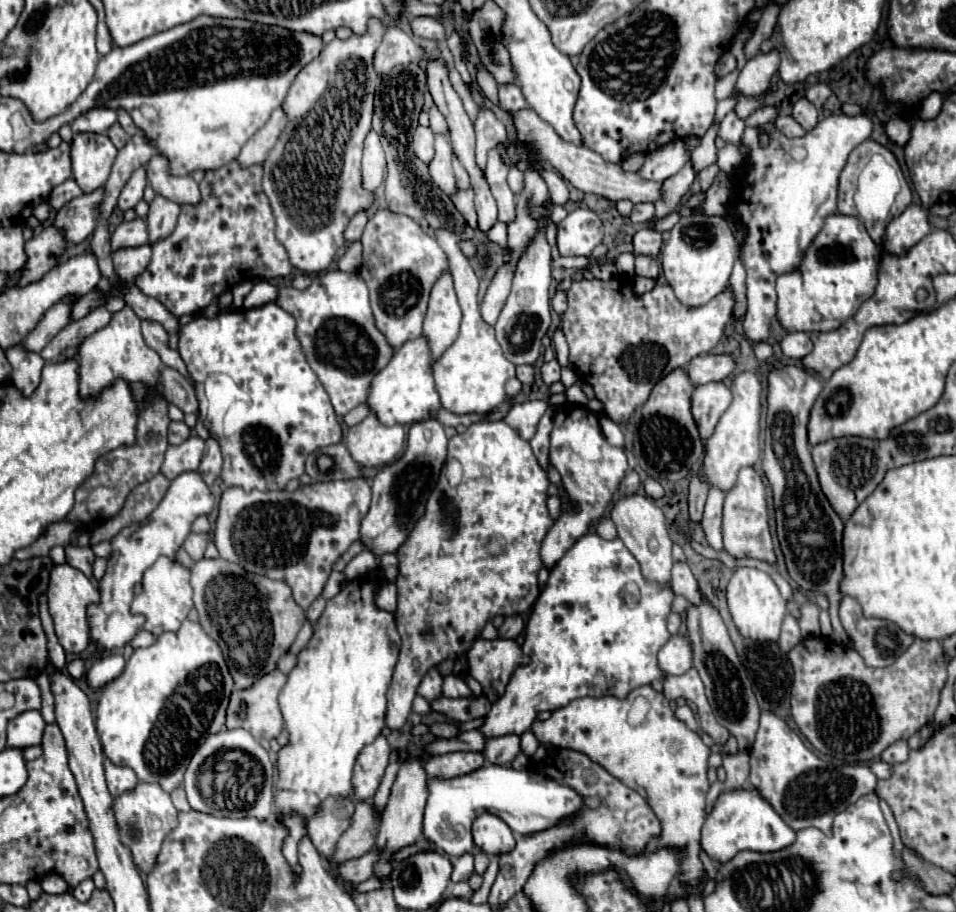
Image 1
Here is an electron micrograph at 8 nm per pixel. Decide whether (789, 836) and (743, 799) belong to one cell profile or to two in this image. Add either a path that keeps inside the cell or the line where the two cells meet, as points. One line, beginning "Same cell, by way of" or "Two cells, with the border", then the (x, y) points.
Same cell, by way of (783, 830)

